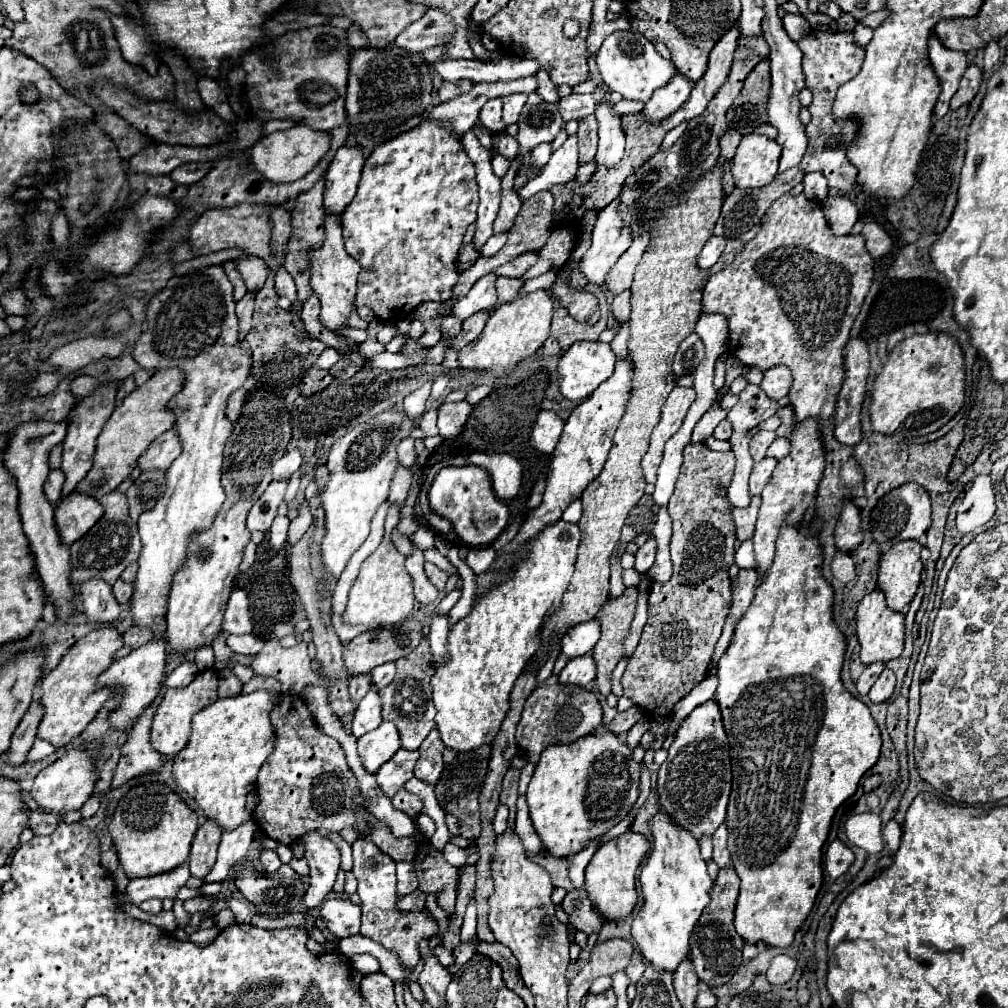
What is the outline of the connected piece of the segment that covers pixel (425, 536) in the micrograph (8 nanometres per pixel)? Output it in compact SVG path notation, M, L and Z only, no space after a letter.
M422 526L416 534L414 534L414 540L422 546L422 550L426 550L426 548L430 548L430 546L434 546L434 540L436 540L436 534L428 528L428 526Z

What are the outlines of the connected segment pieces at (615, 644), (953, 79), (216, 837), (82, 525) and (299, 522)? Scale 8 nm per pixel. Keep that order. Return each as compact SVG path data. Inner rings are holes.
M626 588L624 596L610 598L598 612L602 636L592 650L596 660L596 686L602 696L612 690L612 672L624 654L624 638L628 636L628 624L636 610L636 588Z
M936 36L930 38L930 62L936 68L936 74L940 74L940 82L942 82L942 92L936 104L936 116L942 118L948 108L950 108L950 100L958 90L960 78L968 68L968 60L964 52L952 52L946 50L940 40Z
M206 820L194 834L192 852L190 852L190 874L196 878L204 878L208 870L212 870L212 862L216 862L216 850L220 844L222 828L216 822Z
M72 492L56 506L56 524L62 540L70 546L82 538L102 516L104 508L92 496Z
M305 499L300 506L298 506L298 516L290 522L290 530L288 530L288 542L294 544L298 542L304 532L310 528L312 524L312 514L310 514L310 509L308 507L308 501Z

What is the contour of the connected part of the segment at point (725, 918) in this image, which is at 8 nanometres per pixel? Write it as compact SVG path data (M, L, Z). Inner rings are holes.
M726 868L718 872L718 880L714 882L712 888L712 902L704 910L702 918L698 920L694 932L692 932L692 964L694 970L706 986L722 986L726 984L742 966L742 948L744 942L734 930L734 908L736 908L736 898L740 890L740 880L734 872L734 868Z

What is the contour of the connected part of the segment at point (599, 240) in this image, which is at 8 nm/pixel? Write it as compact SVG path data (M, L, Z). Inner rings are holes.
M620 198L612 200L604 210L600 210L592 230L592 246L578 264L580 272L584 272L592 284L602 284L608 270L632 244L632 230L628 230L628 226L622 222L618 204Z

